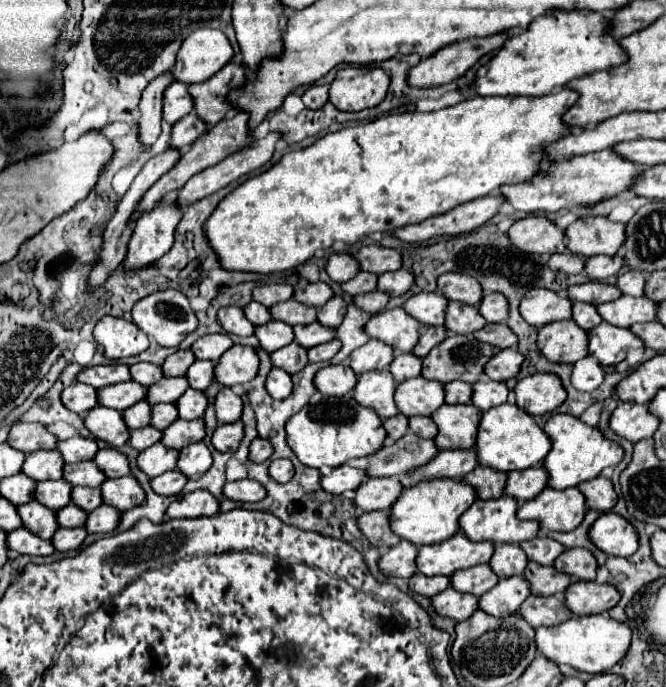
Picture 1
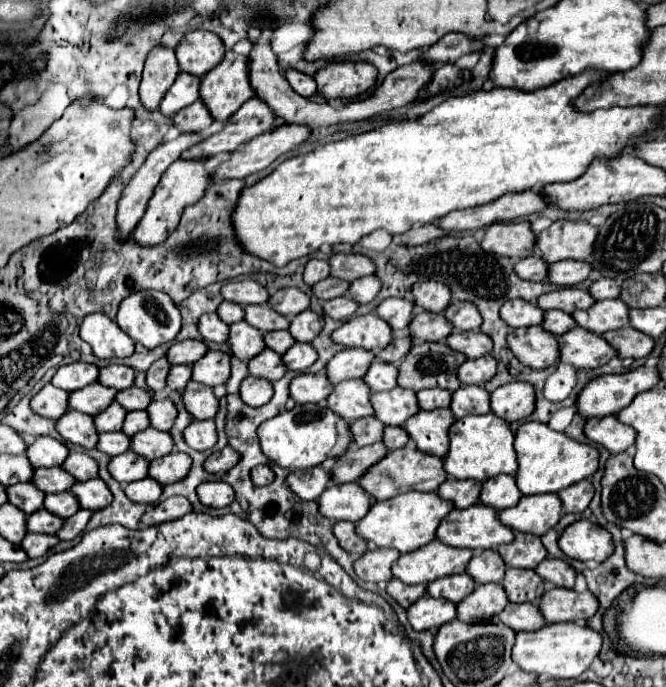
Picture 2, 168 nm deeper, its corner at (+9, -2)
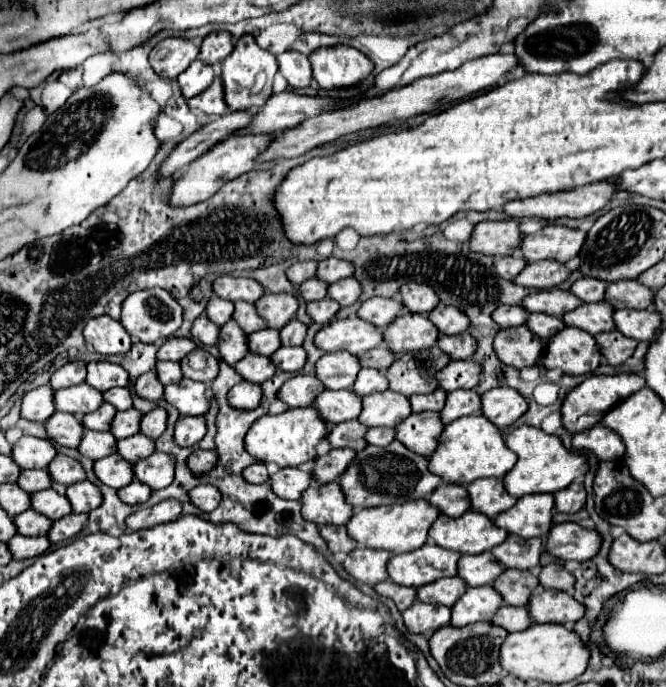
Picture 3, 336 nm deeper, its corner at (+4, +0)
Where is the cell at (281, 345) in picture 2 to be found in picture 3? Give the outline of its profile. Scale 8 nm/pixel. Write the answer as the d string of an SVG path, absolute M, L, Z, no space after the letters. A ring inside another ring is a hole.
M263 329L263 331L255 331L255 333L249 335L251 353L259 353L259 355L267 355L269 357L279 347L281 347L279 329Z

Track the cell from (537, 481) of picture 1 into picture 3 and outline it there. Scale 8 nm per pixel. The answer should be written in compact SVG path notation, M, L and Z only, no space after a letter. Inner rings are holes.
M479 479L473 481L469 487L469 497L471 497L471 509L479 511L491 519L495 519L499 513L503 513L505 509L513 507L517 503L515 497L511 497L507 493L507 489L503 489L503 481L501 479Z

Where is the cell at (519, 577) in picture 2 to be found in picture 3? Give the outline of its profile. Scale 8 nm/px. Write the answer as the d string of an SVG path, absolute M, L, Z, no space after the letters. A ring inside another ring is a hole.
M505 569L493 587L503 595L503 601L507 605L521 605L527 607L531 599L531 591L539 585L537 577L531 571L519 571L519 569Z

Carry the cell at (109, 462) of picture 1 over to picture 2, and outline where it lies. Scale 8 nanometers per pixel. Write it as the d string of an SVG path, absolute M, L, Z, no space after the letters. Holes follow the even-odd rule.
M86 453L68 455L66 463L62 463L62 469L68 471L76 481L88 481L88 479L98 477L98 465Z

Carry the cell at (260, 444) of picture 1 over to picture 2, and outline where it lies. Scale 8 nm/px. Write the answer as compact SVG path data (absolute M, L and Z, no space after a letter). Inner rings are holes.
M224 447L222 451L216 451L216 453L210 453L208 459L204 461L204 469L212 475L222 475L226 473L228 469L232 469L236 463L238 463L238 453L232 451L232 447Z

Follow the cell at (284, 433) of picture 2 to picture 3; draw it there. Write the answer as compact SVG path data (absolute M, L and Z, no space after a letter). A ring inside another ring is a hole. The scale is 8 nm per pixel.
M315 407L305 409L289 409L281 415L265 415L255 425L251 425L251 433L247 433L247 451L263 463L277 463L279 467L297 467L305 461L313 461L317 457L317 443L329 435L329 427L325 419L319 415Z

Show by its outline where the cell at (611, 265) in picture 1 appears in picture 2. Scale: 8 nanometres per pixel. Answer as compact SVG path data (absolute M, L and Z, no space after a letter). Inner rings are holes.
M558 261L548 265L548 283L558 287L572 287L584 281L592 271L590 261Z

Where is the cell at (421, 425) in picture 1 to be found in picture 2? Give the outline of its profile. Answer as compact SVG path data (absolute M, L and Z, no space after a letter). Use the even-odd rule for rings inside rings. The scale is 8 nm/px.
M384 427L384 437L382 437L382 443L388 447L388 449L400 449L408 443L408 435L402 427Z

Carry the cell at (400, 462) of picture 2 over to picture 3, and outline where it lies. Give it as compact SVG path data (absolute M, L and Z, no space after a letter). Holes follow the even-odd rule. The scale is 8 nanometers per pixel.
M393 441L387 447L371 447L357 453L355 461L347 467L347 473L341 477L343 493L347 493L347 501L357 509L379 507L403 503L409 499L429 499L435 487L441 483L441 477L429 471L429 459L409 451L401 441Z

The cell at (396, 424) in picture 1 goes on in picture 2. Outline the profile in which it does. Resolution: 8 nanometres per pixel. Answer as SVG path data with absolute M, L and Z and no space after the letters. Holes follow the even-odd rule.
M362 417L350 423L350 433L354 435L354 443L358 447L378 443L382 439L382 431L384 431L384 423L378 421L376 417Z

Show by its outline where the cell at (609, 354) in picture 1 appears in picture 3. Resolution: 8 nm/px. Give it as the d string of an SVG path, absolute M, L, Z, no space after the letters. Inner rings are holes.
M565 327L553 335L543 355L547 369L563 369L567 375L593 373L601 363L601 351L593 335L577 327Z

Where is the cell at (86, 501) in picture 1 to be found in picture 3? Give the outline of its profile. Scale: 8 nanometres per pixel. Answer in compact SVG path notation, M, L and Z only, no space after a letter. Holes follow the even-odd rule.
M47 489L47 491L39 491L31 495L31 507L43 515L47 515L49 519L57 521L65 515L71 513L71 503L65 495L59 495L55 489Z

